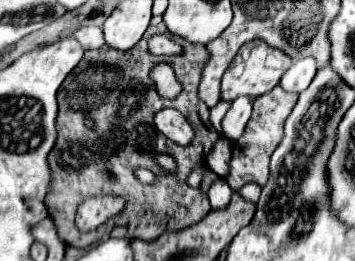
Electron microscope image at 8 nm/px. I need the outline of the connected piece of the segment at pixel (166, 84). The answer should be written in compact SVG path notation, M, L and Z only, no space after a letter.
M157 63L157 65L151 69L149 77L153 79L157 93L159 93L163 99L175 99L175 97L181 93L181 83L175 79L175 73L173 73L171 65L167 65L167 63Z

